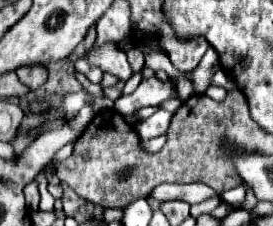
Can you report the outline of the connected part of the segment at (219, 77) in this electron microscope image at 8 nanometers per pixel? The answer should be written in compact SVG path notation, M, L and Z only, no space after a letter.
M218 70L212 77L211 85L225 88L227 91L235 88L235 83L223 70Z

